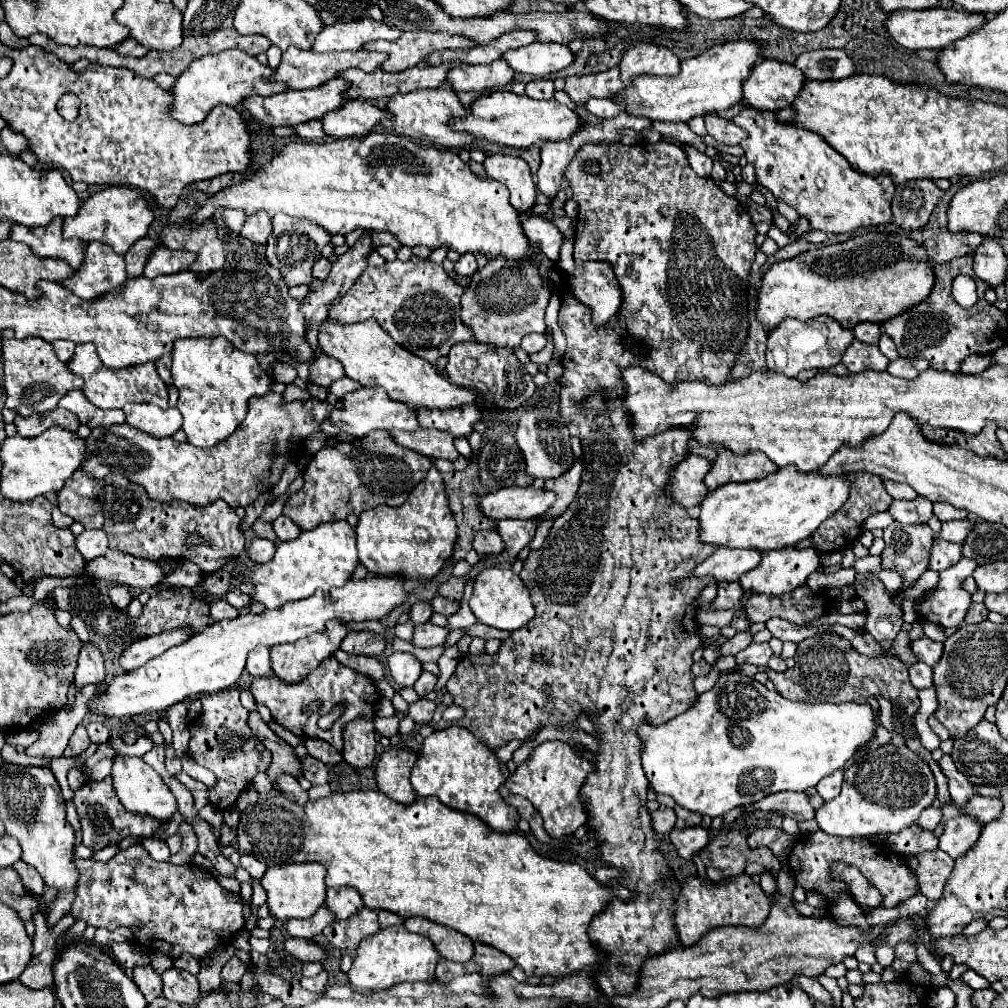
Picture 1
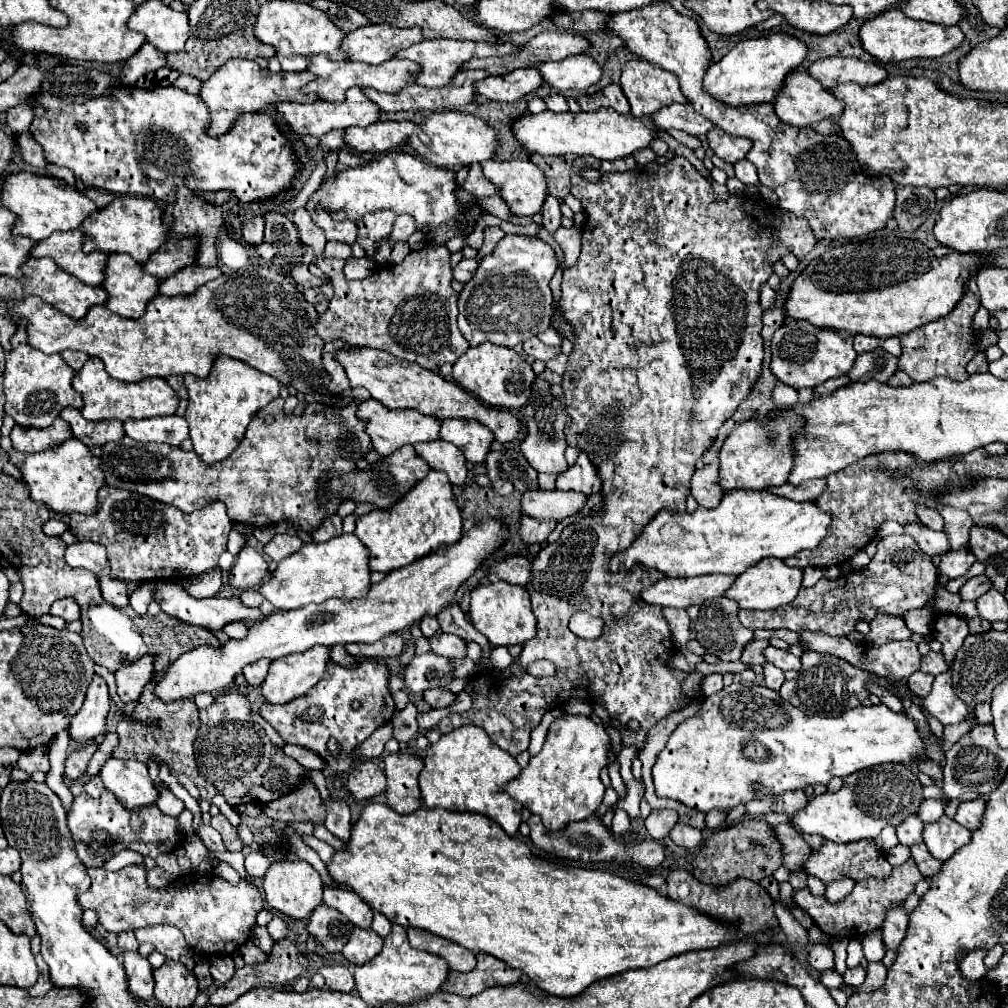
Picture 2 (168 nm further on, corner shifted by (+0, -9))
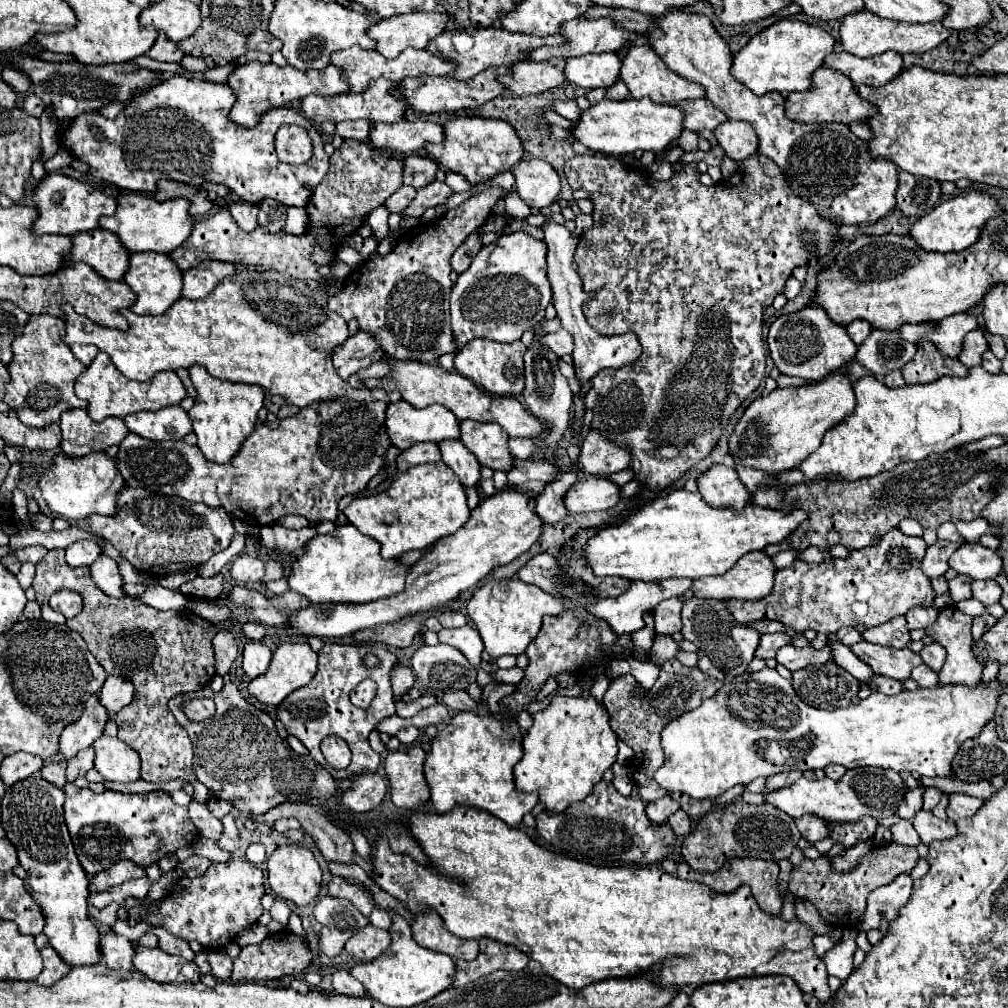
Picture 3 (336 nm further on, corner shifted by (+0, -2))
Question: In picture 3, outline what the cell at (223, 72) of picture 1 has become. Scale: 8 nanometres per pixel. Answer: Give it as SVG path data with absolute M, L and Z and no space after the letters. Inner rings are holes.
M248 61L246 65L234 67L234 71L228 75L226 81L228 87L232 87L236 95L236 103L232 107L230 119L240 125L240 127L254 127L258 123L258 117L272 109L272 107L290 107L298 103L302 97L310 93L318 95L338 95L338 93L348 93L348 81L342 75L340 67L328 65L324 69L308 69L300 71L294 67L278 67L274 63L258 63L258 61Z

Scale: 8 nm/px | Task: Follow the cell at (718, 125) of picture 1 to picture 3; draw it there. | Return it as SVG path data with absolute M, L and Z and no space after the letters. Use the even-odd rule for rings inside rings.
M724 121L714 129L714 137L724 153L734 161L744 161L758 149L758 137L746 121Z

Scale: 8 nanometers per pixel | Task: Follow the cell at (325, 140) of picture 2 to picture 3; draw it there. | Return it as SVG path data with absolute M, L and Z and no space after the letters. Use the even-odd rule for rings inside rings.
M342 121L342 123L336 123L336 135L340 135L342 139L358 139L358 141L364 141L368 139L368 131L370 131L370 125L368 121Z

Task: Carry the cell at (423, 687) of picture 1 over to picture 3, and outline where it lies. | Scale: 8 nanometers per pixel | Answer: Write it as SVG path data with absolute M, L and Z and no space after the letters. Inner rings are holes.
M460 689L460 691L444 691L442 701L444 701L444 705L448 705L454 711L472 711L478 705L464 689Z

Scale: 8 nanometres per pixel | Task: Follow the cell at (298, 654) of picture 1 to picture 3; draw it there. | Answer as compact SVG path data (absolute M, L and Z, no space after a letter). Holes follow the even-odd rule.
M282 643L274 651L270 667L264 675L250 681L248 691L264 705L280 705L292 691L308 685L318 671L318 653L308 643Z

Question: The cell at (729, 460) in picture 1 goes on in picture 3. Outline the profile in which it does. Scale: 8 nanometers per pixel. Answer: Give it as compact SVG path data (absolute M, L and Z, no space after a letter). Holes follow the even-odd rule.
M836 371L814 385L774 389L772 393L754 399L746 407L744 415L728 437L730 455L734 463L754 467L764 473L794 469L820 447L828 427L840 423L840 419L854 411L854 405L856 397L852 383L844 371Z

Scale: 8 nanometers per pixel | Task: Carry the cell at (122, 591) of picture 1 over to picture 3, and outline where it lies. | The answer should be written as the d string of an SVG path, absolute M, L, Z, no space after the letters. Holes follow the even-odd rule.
M100 555L92 563L92 577L94 583L108 595L108 597L124 597L124 579L118 571L118 563L106 555Z

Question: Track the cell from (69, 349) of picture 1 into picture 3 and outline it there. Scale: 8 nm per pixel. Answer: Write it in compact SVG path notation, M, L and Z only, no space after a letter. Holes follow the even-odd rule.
M72 345L70 349L72 349L74 357L78 361L82 361L84 365L90 365L92 359L96 357L96 353L98 353L98 347L94 347L94 345Z

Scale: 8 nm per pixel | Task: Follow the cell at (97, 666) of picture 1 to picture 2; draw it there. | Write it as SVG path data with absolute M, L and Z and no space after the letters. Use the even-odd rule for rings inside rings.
M94 674L92 686L88 688L88 694L84 698L84 706L70 722L68 728L70 740L74 740L76 744L86 744L92 742L96 736L104 734L108 710L110 710L110 694L106 682L102 680L102 676Z

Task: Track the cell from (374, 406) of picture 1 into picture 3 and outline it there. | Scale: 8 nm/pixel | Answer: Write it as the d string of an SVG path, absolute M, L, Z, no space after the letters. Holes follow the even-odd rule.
M396 401L396 403L388 405L388 409L386 409L386 431L388 431L390 443L398 449L408 449L420 441L440 443L444 439L458 439L460 437L458 419L446 407L430 405L426 409L416 409L406 401Z

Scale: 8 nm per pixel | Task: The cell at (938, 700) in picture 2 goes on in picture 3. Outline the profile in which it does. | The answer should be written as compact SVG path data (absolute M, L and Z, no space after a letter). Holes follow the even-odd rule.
M946 607L946 609L940 609L938 611L936 623L926 629L926 633L930 637L934 637L934 641L940 643L948 651L946 663L944 663L942 671L938 673L940 685L966 685L966 687L972 687L972 685L976 685L980 681L980 673L982 673L984 665L978 663L976 657L972 655L972 649L970 649L972 647L970 627L972 627L972 617L964 615L956 607Z

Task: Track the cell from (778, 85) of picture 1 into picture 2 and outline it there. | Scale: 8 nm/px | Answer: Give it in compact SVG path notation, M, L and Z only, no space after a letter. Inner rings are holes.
M792 72L774 100L774 108L784 124L804 128L814 122L840 116L844 102L840 102L808 72Z

